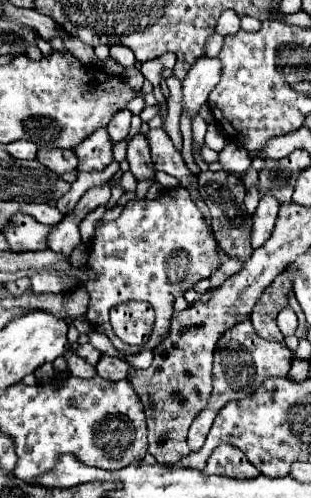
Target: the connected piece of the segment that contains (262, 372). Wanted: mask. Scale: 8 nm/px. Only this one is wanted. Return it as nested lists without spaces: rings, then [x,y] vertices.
[[[243,319],[239,323],[235,323],[231,329],[227,329],[215,347],[215,355],[213,355],[213,391],[207,399],[207,407],[201,409],[197,413],[197,417],[193,419],[191,427],[189,427],[189,435],[187,435],[187,443],[191,447],[191,451],[199,451],[207,439],[207,433],[213,425],[215,415],[219,413],[219,409],[227,403],[233,401],[237,397],[245,397],[245,393],[251,393],[253,389],[257,389],[257,385],[261,385],[261,381],[265,377],[283,377],[289,371],[289,361],[291,361],[291,351],[287,349],[287,345],[281,341],[269,341],[263,339],[255,333],[251,319]]]

